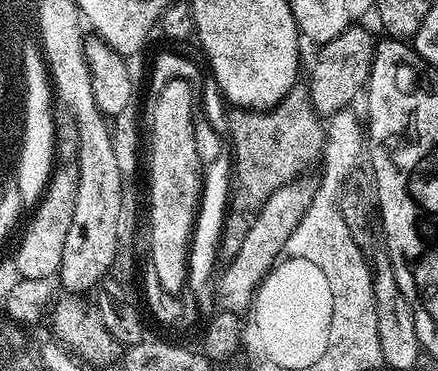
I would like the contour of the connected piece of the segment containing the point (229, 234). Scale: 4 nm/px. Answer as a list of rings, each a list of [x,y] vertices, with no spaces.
[[[294,87],[278,105],[264,111],[233,107],[228,110],[231,150],[231,196],[221,229],[220,252],[226,258],[234,257],[243,243],[243,235],[255,223],[258,211],[279,187],[283,187],[308,165],[317,165],[325,152],[325,131],[322,118],[313,110],[306,90]]]

